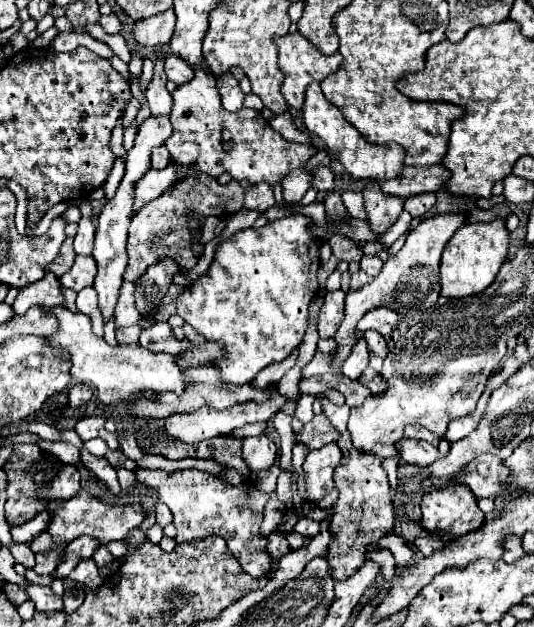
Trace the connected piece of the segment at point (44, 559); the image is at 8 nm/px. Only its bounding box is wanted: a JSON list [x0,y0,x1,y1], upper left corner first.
[35,493,145,575]

